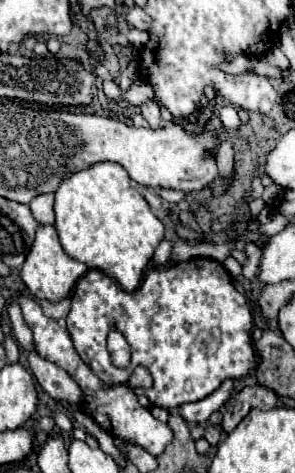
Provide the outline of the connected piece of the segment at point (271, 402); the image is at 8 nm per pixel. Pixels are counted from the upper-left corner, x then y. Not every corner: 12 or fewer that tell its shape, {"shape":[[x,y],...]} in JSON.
{"shape":[[263,385],[243,387],[227,403],[223,431],[233,431],[253,409],[277,407],[277,395]]}

